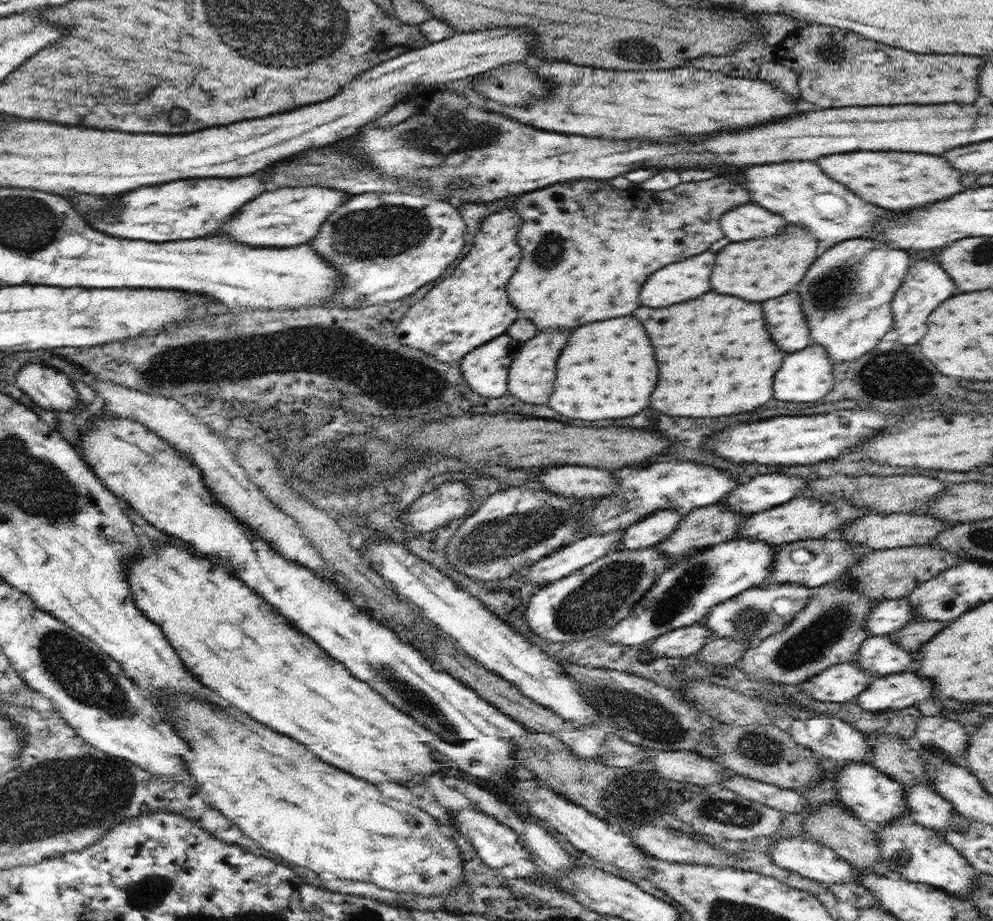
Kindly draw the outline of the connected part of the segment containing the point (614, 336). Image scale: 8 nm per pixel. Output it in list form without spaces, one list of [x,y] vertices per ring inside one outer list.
[[[634,316],[610,318],[576,328],[558,358],[556,368],[550,408],[580,420],[626,418],[638,414],[648,406],[658,378],[654,348],[644,326]]]

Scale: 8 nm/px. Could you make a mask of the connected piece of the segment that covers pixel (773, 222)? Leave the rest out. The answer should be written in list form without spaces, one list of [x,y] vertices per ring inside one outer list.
[[[744,204],[726,210],[720,217],[720,224],[724,236],[732,242],[780,234],[788,226],[788,222],[780,215],[772,214],[756,204]]]

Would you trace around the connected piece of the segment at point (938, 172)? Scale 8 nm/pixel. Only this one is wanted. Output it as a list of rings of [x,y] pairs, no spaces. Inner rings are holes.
[[[852,152],[852,154],[830,154],[818,158],[818,164],[830,178],[848,186],[862,200],[894,212],[926,206],[930,202],[938,202],[962,192],[960,172],[954,170],[944,158],[932,154]]]

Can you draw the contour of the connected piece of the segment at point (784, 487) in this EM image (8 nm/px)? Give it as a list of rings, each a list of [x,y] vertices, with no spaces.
[[[786,474],[756,475],[747,483],[738,483],[720,504],[742,515],[765,512],[792,501],[807,485],[808,479]]]

